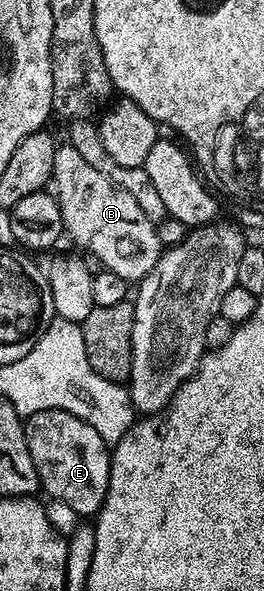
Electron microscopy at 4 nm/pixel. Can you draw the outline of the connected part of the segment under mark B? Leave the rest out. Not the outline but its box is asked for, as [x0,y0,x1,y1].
[50,144,162,283]

